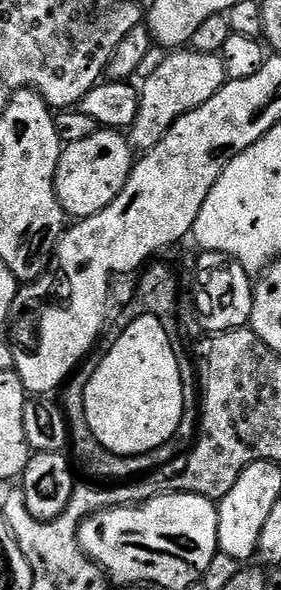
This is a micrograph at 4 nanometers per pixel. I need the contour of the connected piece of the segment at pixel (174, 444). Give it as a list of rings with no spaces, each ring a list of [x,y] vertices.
[[[189,383],[187,385],[186,395],[184,397],[184,417],[182,418],[182,422],[180,423],[179,430],[176,431],[175,434],[172,435],[172,437],[170,438],[170,442],[166,442],[158,450],[150,450],[146,454],[138,454],[137,456],[123,456],[122,454],[114,454],[110,450],[106,450],[106,446],[102,446],[102,442],[98,442],[98,438],[94,438],[94,430],[90,430],[90,422],[86,422],[86,410],[84,409],[84,394],[83,394],[83,391],[76,390],[76,392],[68,392],[68,393],[65,394],[64,400],[63,400],[62,407],[63,407],[63,410],[64,410],[64,418],[68,422],[68,439],[70,441],[70,449],[72,448],[72,454],[70,453],[70,456],[71,456],[71,459],[74,461],[75,467],[77,469],[79,469],[80,472],[82,470],[82,471],[85,472],[86,475],[93,476],[93,478],[96,479],[96,480],[93,480],[93,481],[96,481],[96,482],[124,482],[124,481],[127,481],[129,478],[140,478],[140,477],[143,477],[145,474],[152,474],[152,473],[155,473],[157,470],[164,470],[164,469],[156,469],[156,468],[166,467],[167,464],[171,462],[171,460],[178,459],[180,455],[181,455],[180,456],[180,459],[181,459],[181,457],[183,457],[185,455],[185,453],[187,453],[189,451],[189,449],[191,449],[193,447],[194,441],[195,441],[195,439],[198,435],[198,421],[200,419],[200,414],[201,414],[201,411],[202,411],[202,388],[201,388],[201,385],[199,383],[196,383],[196,384]]]

